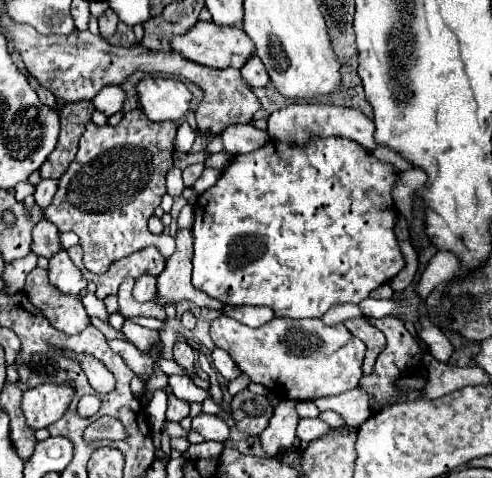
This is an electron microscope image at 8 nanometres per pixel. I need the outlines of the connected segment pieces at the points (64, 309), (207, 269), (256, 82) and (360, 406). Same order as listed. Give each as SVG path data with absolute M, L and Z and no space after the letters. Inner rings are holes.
M35 268L29 272L23 292L29 302L43 312L53 328L65 334L77 334L89 326L89 316L81 304L81 296L57 292L47 280L47 270Z
M313 138L307 146L289 146L277 140L269 140L263 148L239 154L235 160L223 170L219 182L205 190L195 204L195 256L193 256L193 286L207 296L227 304L227 306L269 306L275 316L287 318L319 318L327 312L331 304L337 302L355 302L359 304L361 298L367 298L371 290L391 280L403 266L403 254L397 244L397 236L393 232L395 226L395 208L391 200L391 186L395 184L397 174L389 164L383 164L365 152L361 144L345 138Z
M253 56L253 60L249 60L249 64L245 64L245 68L241 68L241 74L243 74L247 86L251 86L251 88L263 88L269 84L265 66L257 56Z
M359 388L337 394L337 396L327 396L327 398L319 398L315 400L315 406L323 412L323 410L335 410L345 418L345 424L359 428L371 414L369 414L369 402L371 396Z

